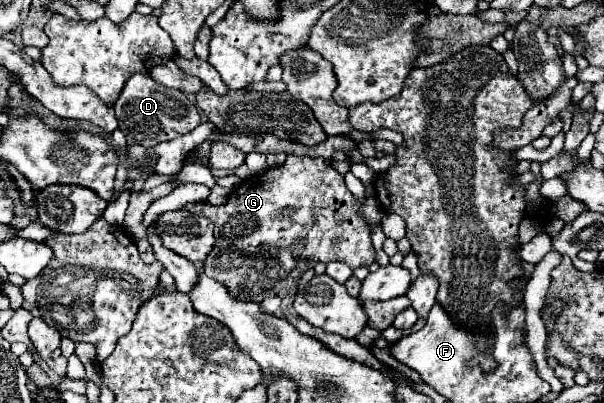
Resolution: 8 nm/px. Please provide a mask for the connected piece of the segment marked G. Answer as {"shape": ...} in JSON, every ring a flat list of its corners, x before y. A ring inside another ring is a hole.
{"shape":[[288,155,284,165,270,167,268,171,242,181,224,205,214,207,208,201,202,201,186,203,184,209,204,215,216,225,216,245,210,257,206,257,202,271,212,279,222,281,230,295,262,305,266,313,290,321,300,333,322,341,334,353,354,361,358,359,358,363,370,365,392,377,388,365,378,361,368,347,314,329,294,313,292,305,300,275,308,267,314,267,316,261,344,261,354,269,370,267,376,261,368,227,368,223,380,223,382,219,382,209,376,199,366,199,364,207,360,207,346,189,344,177,326,159]]}

